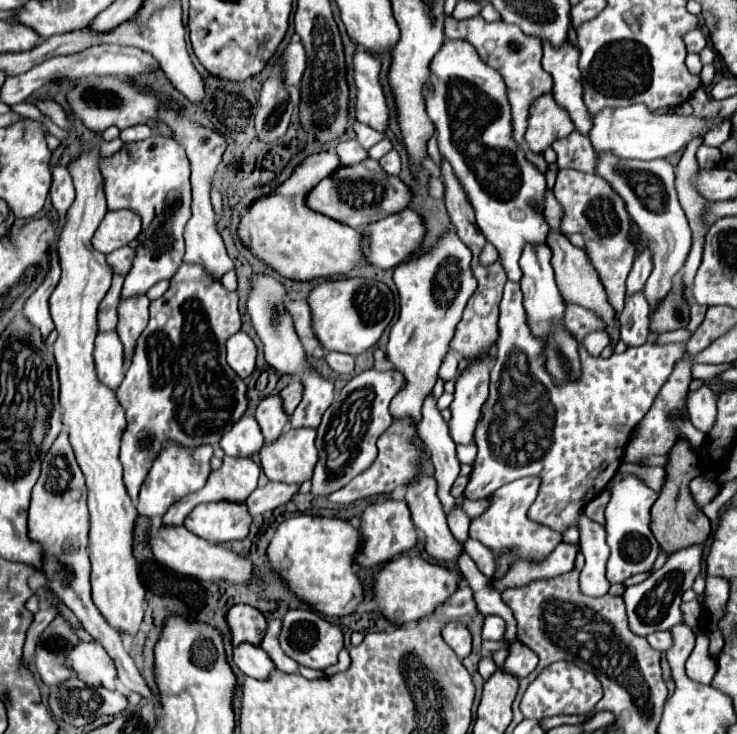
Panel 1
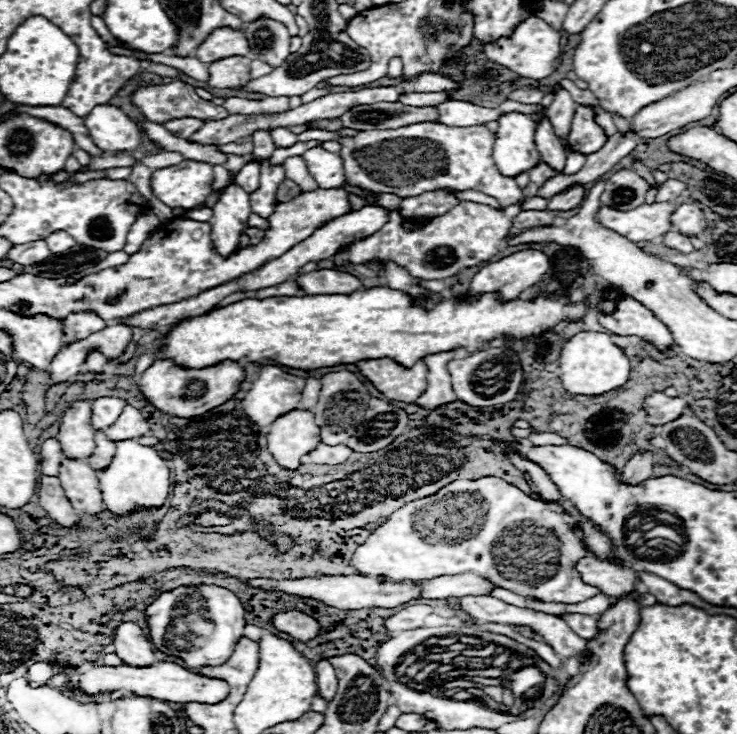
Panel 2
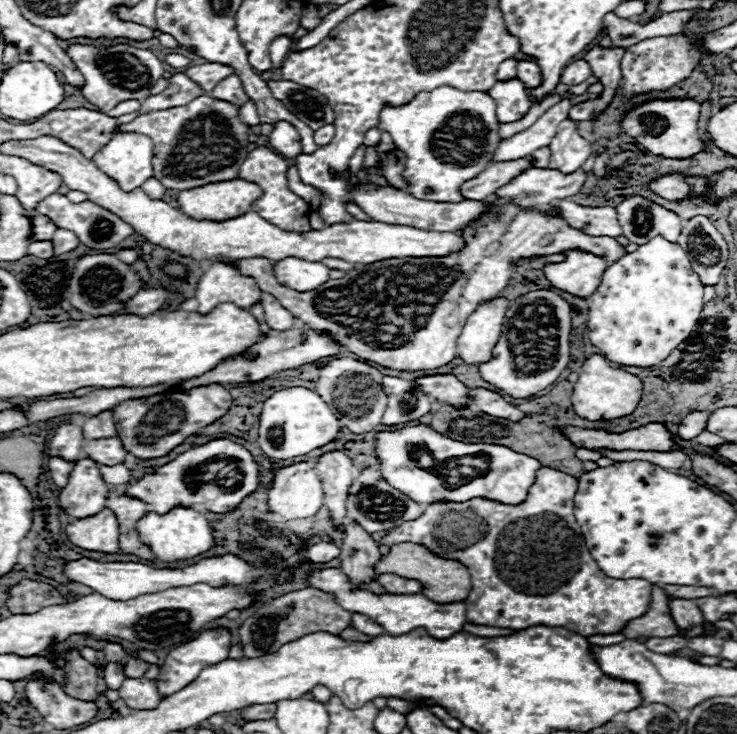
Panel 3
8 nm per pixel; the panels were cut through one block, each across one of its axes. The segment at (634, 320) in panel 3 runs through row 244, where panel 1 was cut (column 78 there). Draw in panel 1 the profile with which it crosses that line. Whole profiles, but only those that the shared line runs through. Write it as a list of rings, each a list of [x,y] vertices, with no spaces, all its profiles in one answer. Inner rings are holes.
[[[96,640],[78,642],[66,658],[66,666],[74,676],[86,680],[92,688],[116,690],[116,666],[108,652]]]

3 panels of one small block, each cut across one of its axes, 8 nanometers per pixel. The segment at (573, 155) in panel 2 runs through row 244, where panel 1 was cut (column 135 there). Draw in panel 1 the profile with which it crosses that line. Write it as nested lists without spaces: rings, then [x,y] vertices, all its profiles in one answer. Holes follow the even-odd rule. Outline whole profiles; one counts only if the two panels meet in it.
[[[182,264],[170,280],[170,288],[158,300],[150,302],[150,322],[136,342],[132,362],[126,378],[116,390],[118,402],[126,410],[126,432],[122,436],[120,462],[124,466],[124,484],[136,504],[138,490],[146,478],[152,462],[162,450],[164,440],[174,440],[186,448],[210,444],[216,446],[220,438],[244,416],[248,408],[246,384],[226,362],[226,340],[240,330],[238,296],[228,292],[218,280],[206,276],[198,264]]]

